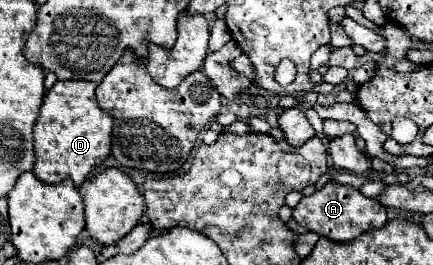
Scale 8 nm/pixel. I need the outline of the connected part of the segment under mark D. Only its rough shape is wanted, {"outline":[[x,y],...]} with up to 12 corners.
{"outline":[[57,81],[35,123],[35,177],[75,187],[111,151],[91,81]]}

